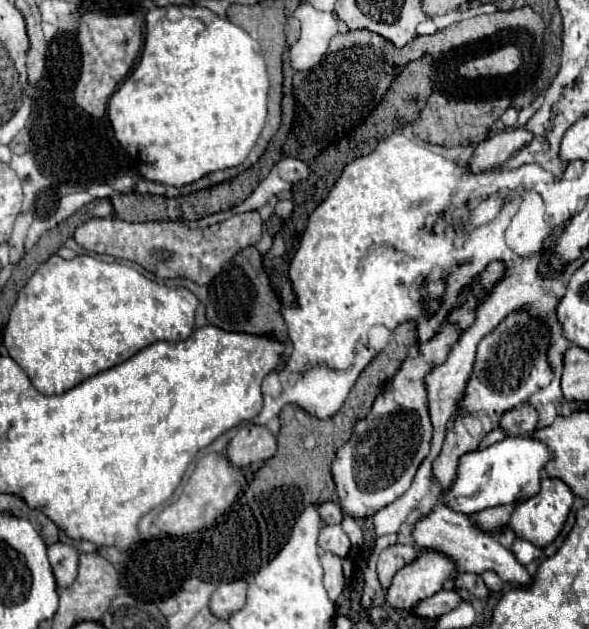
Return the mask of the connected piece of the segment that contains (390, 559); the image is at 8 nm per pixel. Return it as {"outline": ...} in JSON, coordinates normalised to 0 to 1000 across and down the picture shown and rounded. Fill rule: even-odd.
{"outline":[[[669,865],[662,871],[655,871],[649,881],[645,881],[645,890],[642,890],[642,919],[645,919],[645,928],[649,935],[659,935],[666,916],[686,903],[689,897],[703,893],[710,887],[713,874],[706,868],[686,868],[686,865]]]}

